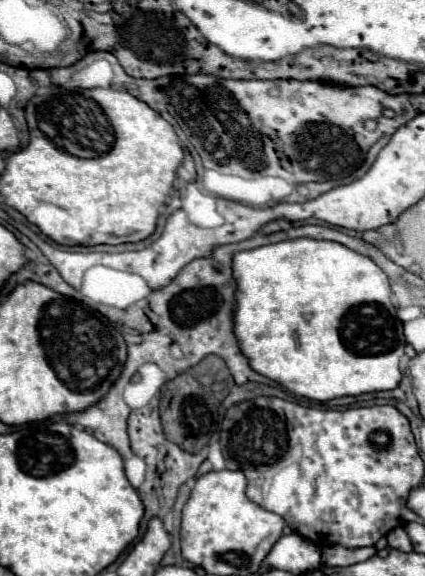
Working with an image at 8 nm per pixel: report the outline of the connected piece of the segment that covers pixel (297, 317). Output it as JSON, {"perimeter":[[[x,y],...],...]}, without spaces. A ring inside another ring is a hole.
{"perimeter":[[[301,237],[239,251],[231,269],[237,283],[233,333],[253,371],[311,401],[389,391],[399,385],[399,363],[405,355],[403,323],[397,319],[387,275],[369,257],[337,241]]]}

